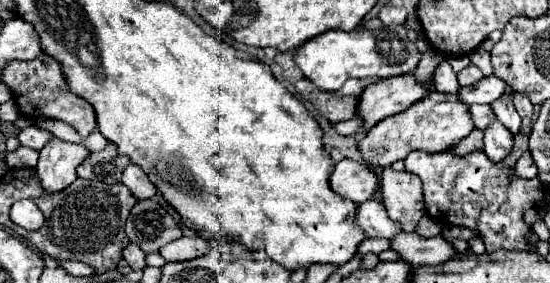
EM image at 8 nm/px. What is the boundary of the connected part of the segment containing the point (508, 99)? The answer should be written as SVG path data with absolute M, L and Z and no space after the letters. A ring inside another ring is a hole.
M508 90L506 94L502 94L496 102L492 102L492 110L496 114L496 118L512 132L518 134L520 132L520 114L516 114L516 108L512 106L512 92Z

